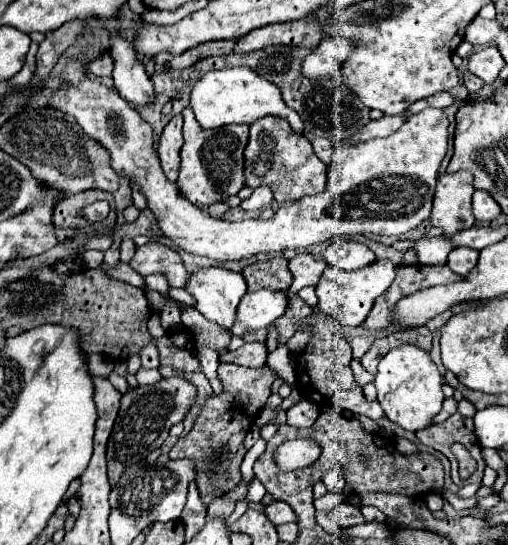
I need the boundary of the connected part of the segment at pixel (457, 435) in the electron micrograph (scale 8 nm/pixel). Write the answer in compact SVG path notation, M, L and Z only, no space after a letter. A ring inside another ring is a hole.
M456 412L448 420L440 422L440 424L434 424L432 428L426 428L422 432L416 432L416 438L422 444L426 444L426 446L430 446L430 448L434 448L438 452L442 452L450 460L450 464L452 464L452 482L456 486L466 486L466 484L482 480L486 464L484 464L481 447L478 446L478 440L476 440L476 434L474 434L472 418L464 418L462 414ZM452 442L462 442L468 448L468 452L472 454L472 458L478 462L476 472L468 480L462 480L458 476L458 462L456 462L454 454L450 452Z

